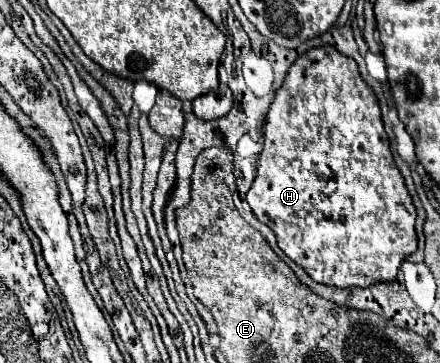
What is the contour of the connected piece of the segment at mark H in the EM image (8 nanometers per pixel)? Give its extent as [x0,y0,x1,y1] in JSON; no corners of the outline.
[246,45,418,287]

